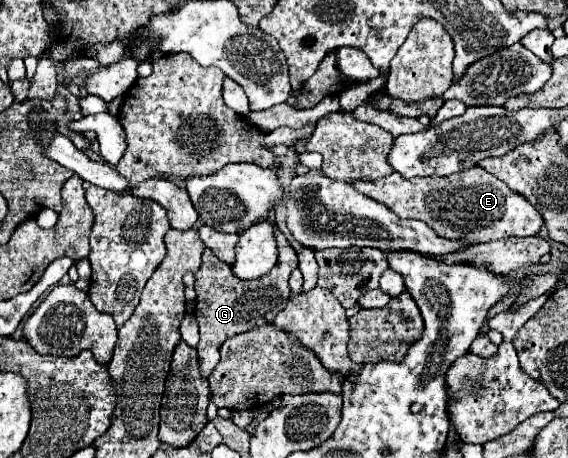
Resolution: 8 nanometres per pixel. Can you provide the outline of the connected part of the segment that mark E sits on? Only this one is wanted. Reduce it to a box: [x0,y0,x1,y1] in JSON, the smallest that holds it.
[352,166,544,244]

